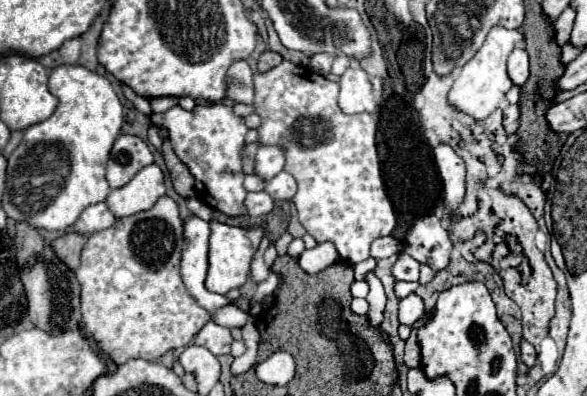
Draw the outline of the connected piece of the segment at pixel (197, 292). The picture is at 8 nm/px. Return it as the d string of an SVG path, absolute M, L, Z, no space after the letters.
M191 216L185 220L185 244L181 258L181 278L187 292L197 300L197 304L209 312L215 312L221 306L229 304L227 296L209 292L205 288L207 276L207 240L209 240L209 222Z

